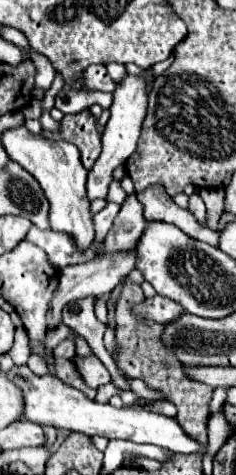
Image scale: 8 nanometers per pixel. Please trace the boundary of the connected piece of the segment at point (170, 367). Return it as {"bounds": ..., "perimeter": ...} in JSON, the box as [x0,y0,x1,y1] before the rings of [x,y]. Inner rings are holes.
{"bounds":[114,279,214,443],"perimeter":[[[126,279],[126,283],[122,285],[118,303],[116,303],[116,313],[114,313],[114,319],[116,319],[114,337],[116,337],[116,345],[118,345],[118,353],[114,356],[114,361],[129,377],[142,379],[152,389],[162,391],[168,397],[168,401],[178,407],[176,419],[180,421],[180,427],[188,435],[194,435],[200,443],[206,443],[208,441],[210,399],[212,399],[214,389],[206,387],[204,383],[190,383],[190,379],[186,379],[182,375],[181,363],[176,359],[174,353],[170,349],[166,349],[164,343],[160,341],[162,327],[158,327],[156,323],[134,323],[134,317],[130,315],[130,305],[134,305],[142,297],[144,297],[144,293],[142,293],[140,285]],[[120,361],[131,361],[132,365],[126,365],[126,362],[120,364]]]}

